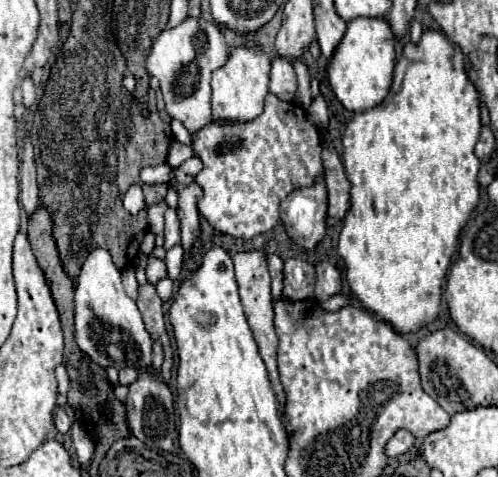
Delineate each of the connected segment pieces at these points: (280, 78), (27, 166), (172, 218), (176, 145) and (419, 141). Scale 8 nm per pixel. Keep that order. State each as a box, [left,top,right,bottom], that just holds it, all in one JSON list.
[[269,57,297,101],[19,139,39,217],[165,207,181,249],[167,141,195,168],[339,31,481,333]]

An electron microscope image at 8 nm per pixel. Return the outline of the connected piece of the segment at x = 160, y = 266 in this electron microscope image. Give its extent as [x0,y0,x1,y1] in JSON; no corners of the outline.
[147,257,167,285]

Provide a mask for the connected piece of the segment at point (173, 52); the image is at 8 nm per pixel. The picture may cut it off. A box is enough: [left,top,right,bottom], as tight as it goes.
[145,19,229,137]

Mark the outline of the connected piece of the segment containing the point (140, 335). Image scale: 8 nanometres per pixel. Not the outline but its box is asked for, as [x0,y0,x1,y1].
[75,249,153,369]

